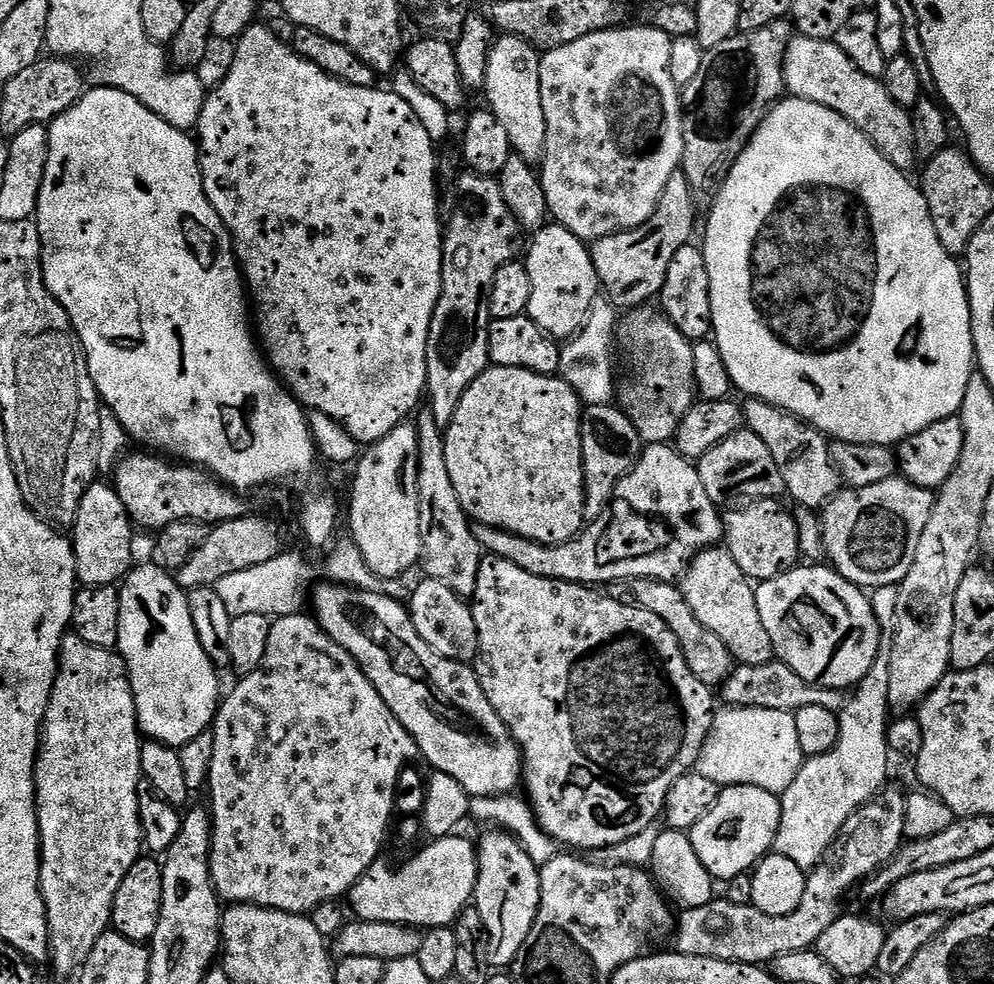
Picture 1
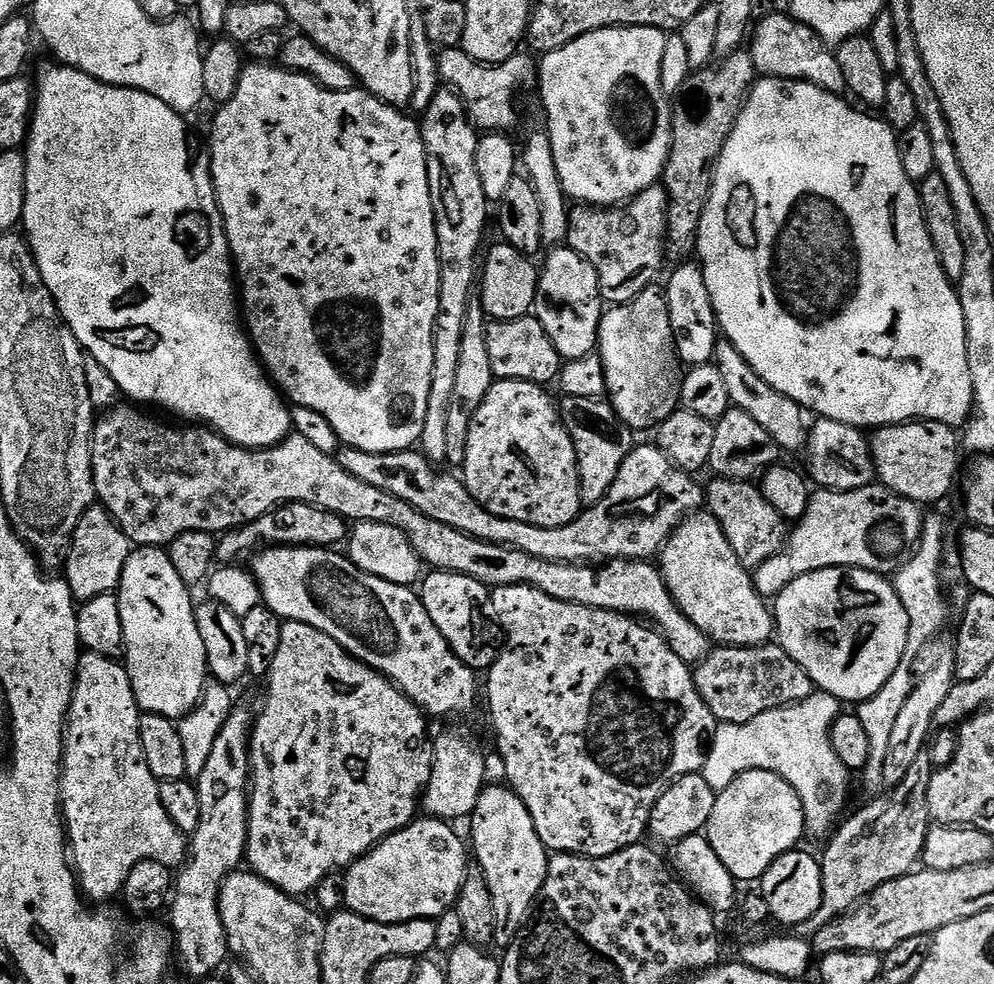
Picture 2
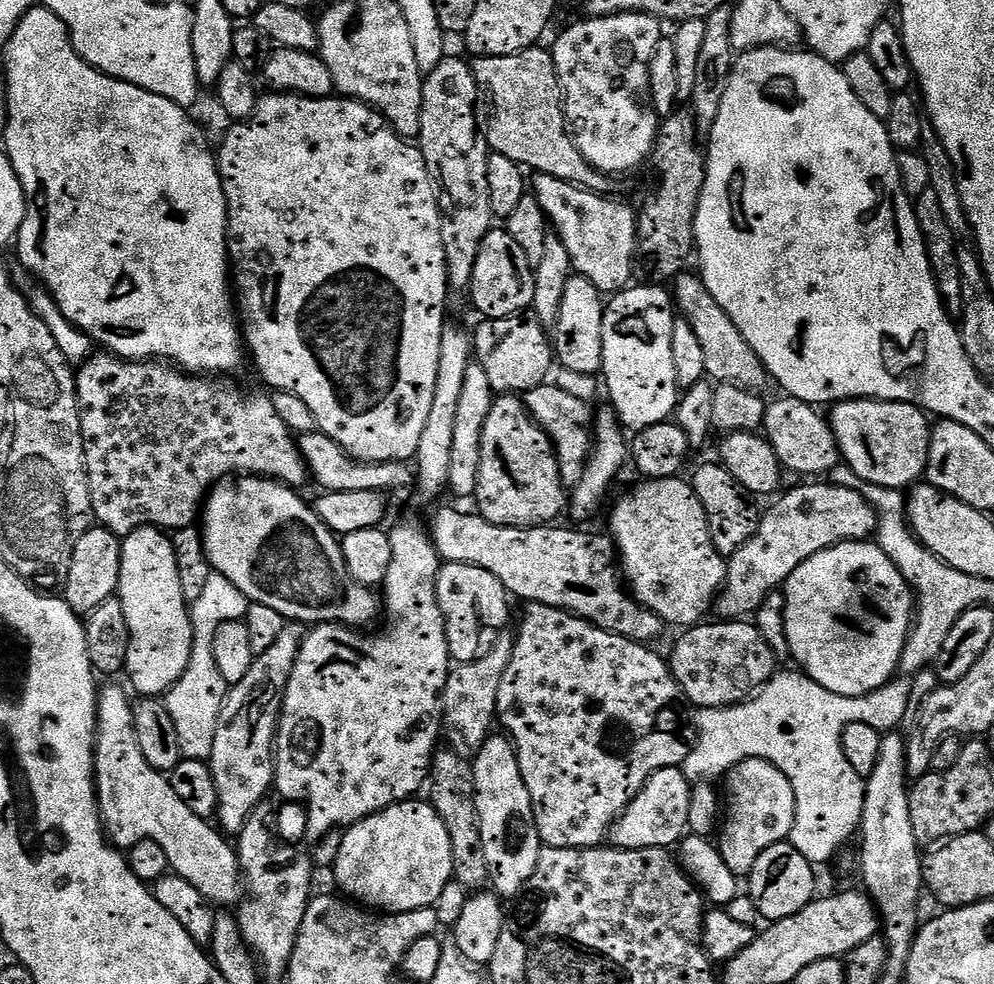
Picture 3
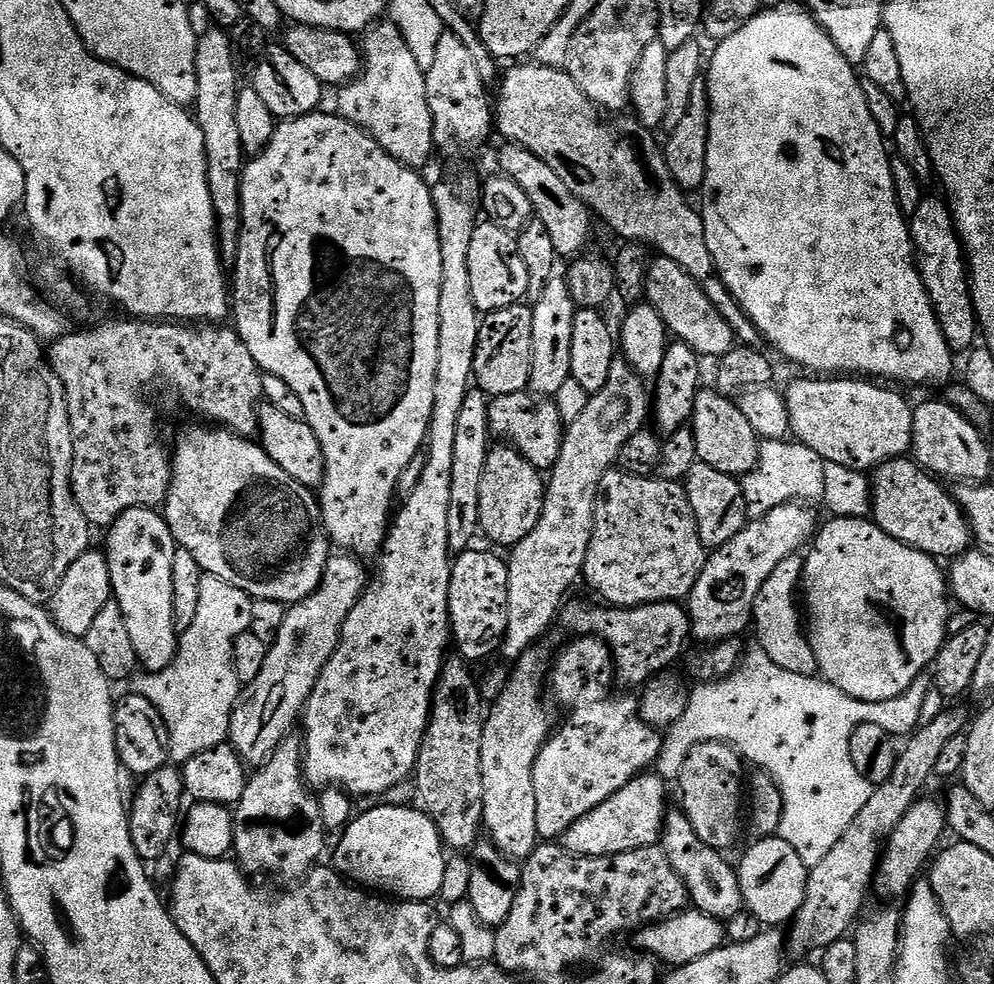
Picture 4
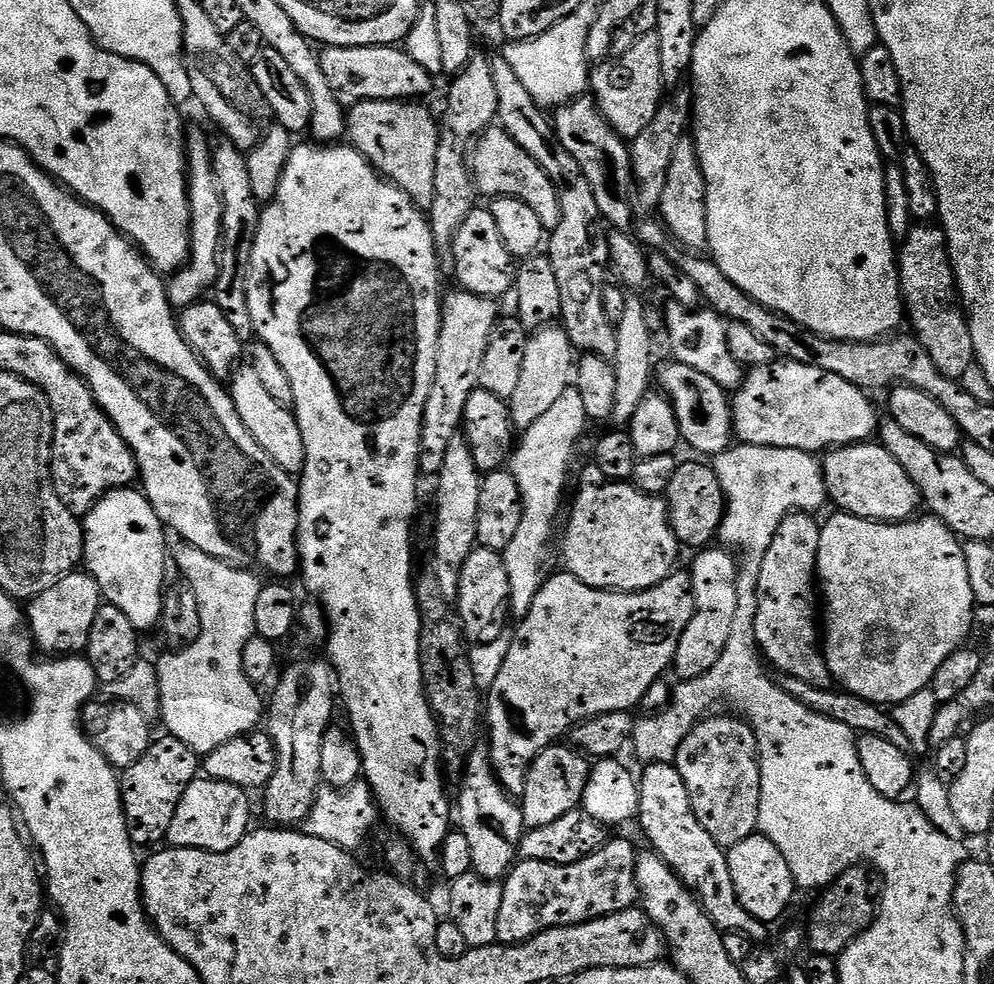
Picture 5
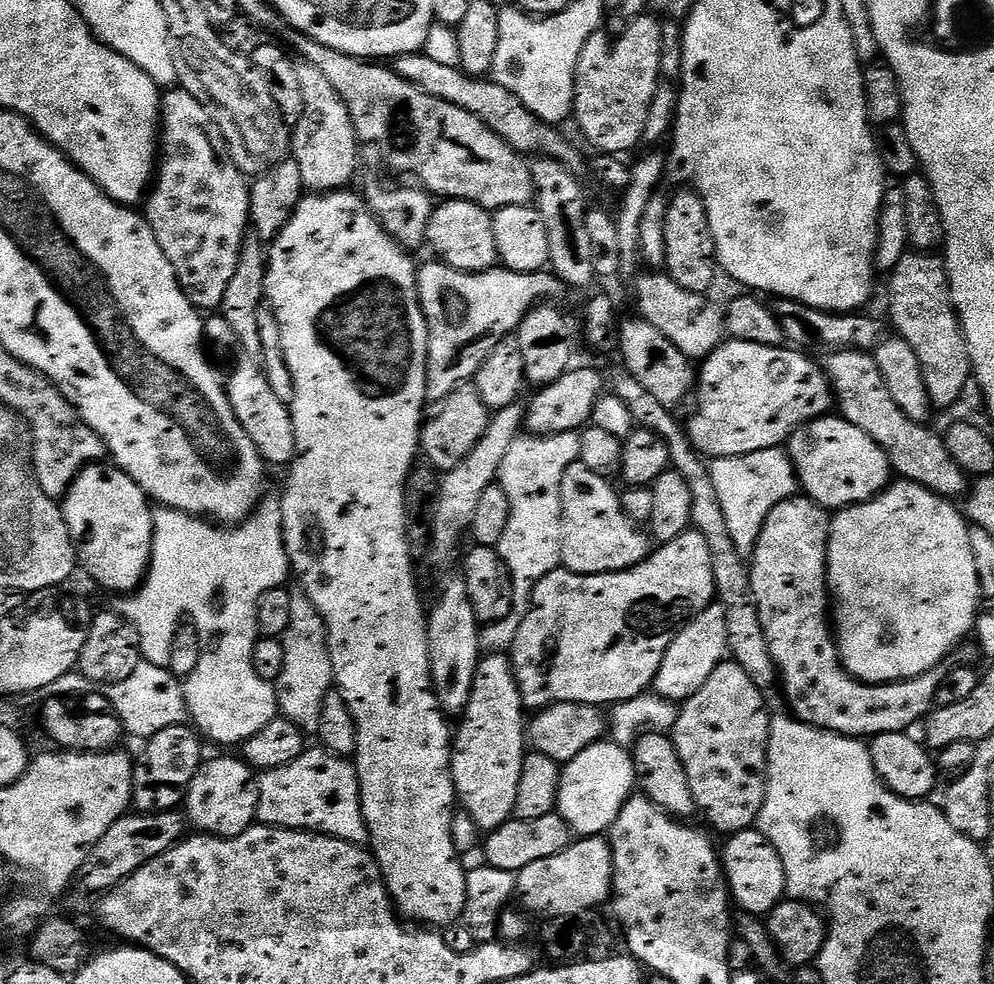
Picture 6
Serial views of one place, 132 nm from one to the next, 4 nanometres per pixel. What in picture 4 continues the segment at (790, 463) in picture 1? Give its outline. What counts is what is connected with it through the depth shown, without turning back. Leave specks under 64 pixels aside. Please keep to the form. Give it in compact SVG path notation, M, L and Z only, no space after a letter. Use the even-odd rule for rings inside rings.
M657 255L655 259L647 261L643 299L657 312L667 331L679 343L690 346L701 358L723 358L730 354L730 350L738 344L734 330L730 330L726 318L718 314L714 302L706 298L702 286L698 286L698 282L694 282L694 278L690 278L690 274L686 274L686 270L678 266L678 262L670 262L670 258L661 255Z

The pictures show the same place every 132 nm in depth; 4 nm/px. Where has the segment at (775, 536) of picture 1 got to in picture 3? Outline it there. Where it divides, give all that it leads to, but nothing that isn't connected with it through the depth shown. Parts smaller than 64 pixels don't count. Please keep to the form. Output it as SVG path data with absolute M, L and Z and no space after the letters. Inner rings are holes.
M720 462L704 464L693 476L690 483L694 494L698 494L698 502L702 502L702 510L706 510L706 522L710 526L710 538L714 546L725 558L738 551L754 534L760 525L761 509L756 509L757 502L751 492L724 468Z

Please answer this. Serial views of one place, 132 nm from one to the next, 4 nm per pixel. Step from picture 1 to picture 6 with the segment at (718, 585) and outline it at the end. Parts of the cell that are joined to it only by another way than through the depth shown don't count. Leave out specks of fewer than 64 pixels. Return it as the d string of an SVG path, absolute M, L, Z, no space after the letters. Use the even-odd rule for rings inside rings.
M574 463L566 466L566 474L562 476L562 546L560 562L569 572L579 576L593 576L607 572L625 572L635 564L641 564L650 554L650 536L647 531L638 530L635 520L631 520L624 512L621 493L612 489L611 479L599 476L586 470L586 466Z

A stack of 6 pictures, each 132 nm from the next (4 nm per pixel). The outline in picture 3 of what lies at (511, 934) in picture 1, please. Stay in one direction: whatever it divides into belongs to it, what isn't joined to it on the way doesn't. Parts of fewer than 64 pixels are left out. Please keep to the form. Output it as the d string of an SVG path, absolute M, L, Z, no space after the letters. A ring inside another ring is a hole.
M489 735L484 745L475 749L471 761L476 809L491 887L501 897L515 898L536 872L542 841L534 822L530 792L526 790L526 782L522 782L522 774L518 770L516 747L507 735L496 735Z

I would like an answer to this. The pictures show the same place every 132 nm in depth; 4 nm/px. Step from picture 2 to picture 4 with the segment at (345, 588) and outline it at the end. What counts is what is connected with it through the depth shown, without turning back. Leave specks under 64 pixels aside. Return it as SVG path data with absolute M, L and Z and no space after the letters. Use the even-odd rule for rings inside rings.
M204 422L192 423L196 424L181 430L180 437L176 440L176 449L173 447L170 452L172 485L168 491L168 498L162 505L162 515L170 526L172 537L176 539L179 547L190 550L190 554L194 554L201 572L222 578L222 582L242 590L253 600L282 602L285 606L302 602L302 598L318 590L330 555L330 541L328 532L324 529L324 522L320 519L320 502L317 493L313 489L294 482L294 478L290 478L290 474L286 474L286 470L282 470L282 466L278 466L278 462L274 462L274 458L270 458L270 454L266 454L266 450L255 439L240 436L223 426L209 426Z

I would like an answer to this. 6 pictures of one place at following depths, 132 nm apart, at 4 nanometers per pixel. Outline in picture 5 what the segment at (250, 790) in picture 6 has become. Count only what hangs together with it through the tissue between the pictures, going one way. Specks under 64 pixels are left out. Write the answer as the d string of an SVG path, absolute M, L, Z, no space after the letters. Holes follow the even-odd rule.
M197 777L183 792L170 824L167 843L171 847L202 849L210 853L229 852L251 829L248 796L247 789L234 786L233 783Z

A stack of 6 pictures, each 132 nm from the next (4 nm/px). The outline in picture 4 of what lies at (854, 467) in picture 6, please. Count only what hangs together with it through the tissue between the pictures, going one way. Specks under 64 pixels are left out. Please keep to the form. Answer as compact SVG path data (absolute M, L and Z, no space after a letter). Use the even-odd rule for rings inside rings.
M887 460L871 473L871 519L890 538L902 542L928 556L959 558L973 543L972 528L964 516L955 495L930 472L925 472L915 460Z

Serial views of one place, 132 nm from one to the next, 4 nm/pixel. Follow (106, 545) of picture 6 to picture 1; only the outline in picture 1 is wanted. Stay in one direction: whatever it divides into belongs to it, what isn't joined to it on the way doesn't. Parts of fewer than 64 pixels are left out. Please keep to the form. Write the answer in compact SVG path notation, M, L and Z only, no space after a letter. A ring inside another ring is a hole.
M159 563L139 564L129 571L119 585L118 651L124 659L124 665L128 667L128 681L132 684L136 721L140 723L141 733L149 740L158 740L179 750L186 742L198 738L198 734L211 729L216 718L216 709L220 707L222 699L221 673L206 654L198 630L194 630L188 592L180 587L175 575Z

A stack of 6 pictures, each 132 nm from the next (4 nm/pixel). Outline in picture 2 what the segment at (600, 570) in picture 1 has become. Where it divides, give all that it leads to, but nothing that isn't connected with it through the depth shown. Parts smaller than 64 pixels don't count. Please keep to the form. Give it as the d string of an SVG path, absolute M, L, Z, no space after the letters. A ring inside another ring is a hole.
M637 443L627 458L622 462L614 482L604 497L596 504L585 507L580 515L575 516L566 526L561 528L543 528L530 526L530 522L514 522L514 518L502 518L498 514L490 514L477 500L468 493L463 479L459 475L451 476L448 472L436 473L428 458L419 451L387 452L386 454L370 454L366 450L358 450L347 446L335 453L336 461L354 478L367 482L370 486L378 486L378 490L386 490L386 494L394 494L402 498L410 506L414 506L422 514L426 514L434 522L442 522L462 534L470 534L474 538L482 538L482 542L494 542L498 546L510 546L514 550L522 550L526 554L534 554L534 558L546 558L554 562L603 562L606 560L648 560L655 557L663 547L665 540L675 531L677 524L686 516L699 509L705 503L706 496L695 484L693 477L684 472L655 443Z

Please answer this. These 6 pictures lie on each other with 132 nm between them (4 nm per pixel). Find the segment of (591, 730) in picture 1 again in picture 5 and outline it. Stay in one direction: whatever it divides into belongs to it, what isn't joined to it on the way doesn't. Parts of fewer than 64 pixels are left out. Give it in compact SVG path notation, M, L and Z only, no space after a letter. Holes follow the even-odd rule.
M557 742L552 747L542 750L526 774L524 795L518 803L522 810L525 829L547 826L581 807L590 771L590 760L587 755L564 742Z

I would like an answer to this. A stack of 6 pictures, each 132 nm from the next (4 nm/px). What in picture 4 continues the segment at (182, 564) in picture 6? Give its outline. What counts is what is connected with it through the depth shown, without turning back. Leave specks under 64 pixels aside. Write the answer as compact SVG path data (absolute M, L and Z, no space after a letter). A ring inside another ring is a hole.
M205 575L198 590L198 614L194 614L192 625L179 633L176 657L170 666L161 672L137 675L131 681L131 691L158 706L158 714L162 714L166 730L170 730L173 765L183 766L194 754L228 740L232 712L242 691L232 661L232 646L241 632L250 629L252 601L252 597L222 582L222 578Z

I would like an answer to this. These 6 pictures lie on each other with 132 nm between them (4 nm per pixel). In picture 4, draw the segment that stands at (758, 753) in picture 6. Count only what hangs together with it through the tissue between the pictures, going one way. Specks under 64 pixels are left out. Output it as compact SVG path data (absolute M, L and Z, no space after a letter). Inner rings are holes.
M715 738L695 744L682 762L678 787L684 795L682 811L690 818L690 826L706 846L727 853L740 836L740 811L746 808L746 761L731 743Z

